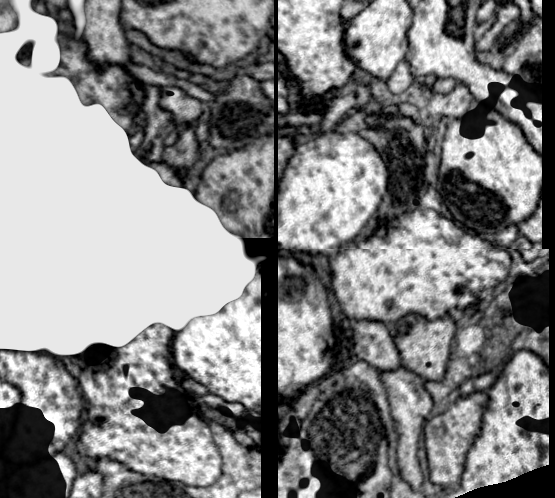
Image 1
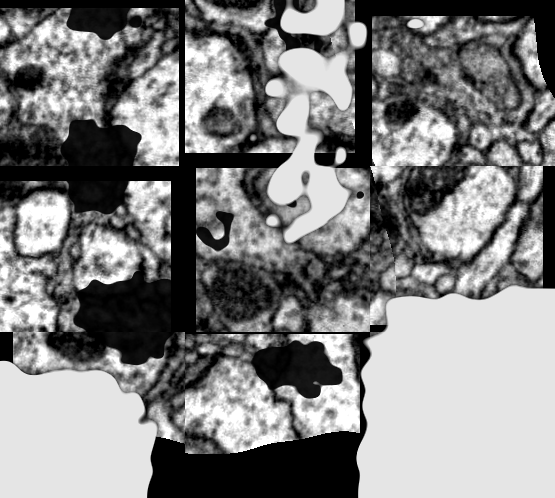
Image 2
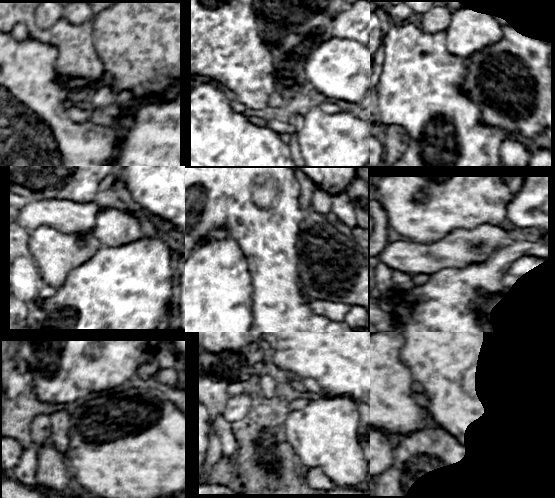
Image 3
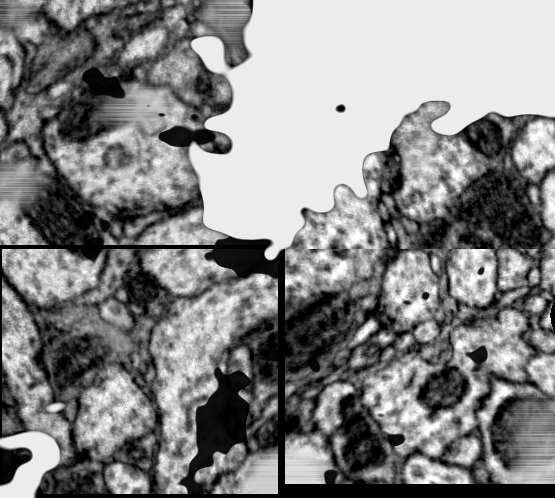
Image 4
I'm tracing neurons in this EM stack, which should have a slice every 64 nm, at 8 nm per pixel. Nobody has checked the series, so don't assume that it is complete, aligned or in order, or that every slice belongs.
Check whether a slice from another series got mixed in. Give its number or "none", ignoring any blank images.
none

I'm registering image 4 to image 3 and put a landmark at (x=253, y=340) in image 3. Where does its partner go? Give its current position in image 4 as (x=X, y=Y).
(x=171, y=294)

